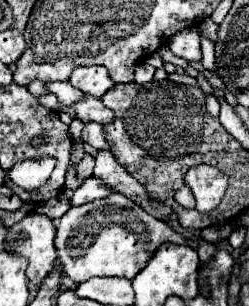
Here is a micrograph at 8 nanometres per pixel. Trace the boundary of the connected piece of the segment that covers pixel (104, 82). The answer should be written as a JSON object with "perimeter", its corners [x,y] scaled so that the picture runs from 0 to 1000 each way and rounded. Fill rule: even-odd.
{"perimeter":[[[317,216],[293,229],[277,268],[293,288],[382,320],[406,320],[454,281],[438,235],[414,216]]]}

